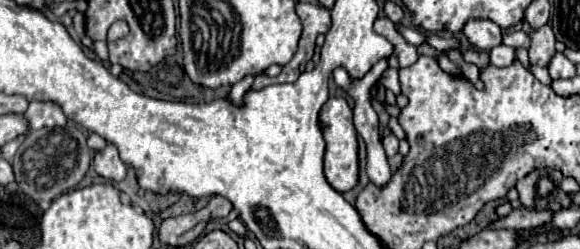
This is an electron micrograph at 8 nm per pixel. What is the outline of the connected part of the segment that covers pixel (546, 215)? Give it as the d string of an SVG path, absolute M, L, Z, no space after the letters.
M513 209L511 215L499 219L497 223L493 223L491 227L507 227L507 229L533 229L533 227L541 227L545 223L549 223L553 219L553 211L541 209L541 211L533 211L533 209Z

